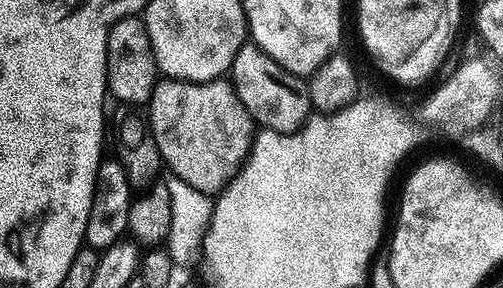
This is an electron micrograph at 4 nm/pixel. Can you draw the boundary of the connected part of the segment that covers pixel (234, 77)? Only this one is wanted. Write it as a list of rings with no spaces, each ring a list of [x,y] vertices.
[[[247,43],[236,51],[228,80],[234,86],[240,103],[254,120],[255,126],[271,129],[277,133],[294,133],[306,124],[312,113],[310,90],[307,82],[295,73],[289,73],[276,59],[272,59],[258,45]]]

